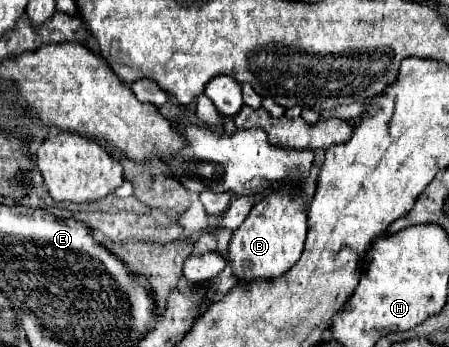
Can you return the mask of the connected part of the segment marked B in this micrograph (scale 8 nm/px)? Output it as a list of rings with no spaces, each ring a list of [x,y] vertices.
[[[278,189],[278,193],[270,193],[270,197],[264,197],[258,205],[254,205],[244,223],[234,231],[228,247],[228,263],[240,283],[252,283],[258,279],[272,281],[284,275],[298,261],[304,249],[304,239],[306,239],[306,207],[300,201],[298,189]]]

